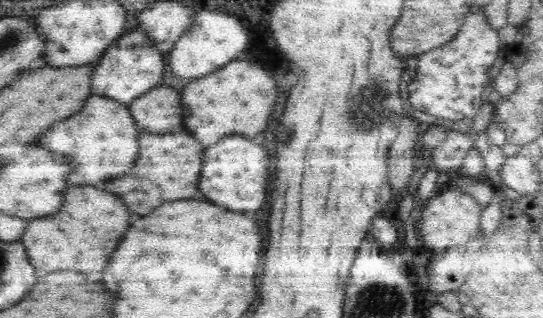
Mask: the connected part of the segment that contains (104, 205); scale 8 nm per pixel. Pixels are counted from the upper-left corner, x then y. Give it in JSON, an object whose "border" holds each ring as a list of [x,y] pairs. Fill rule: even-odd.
{"border":[[[69,186],[65,192],[63,206],[57,214],[47,218],[33,218],[27,224],[21,244],[27,250],[33,268],[43,268],[43,272],[73,270],[73,272],[103,272],[107,258],[117,248],[119,238],[129,228],[131,214],[125,204],[109,192],[97,190],[93,186]]]}

